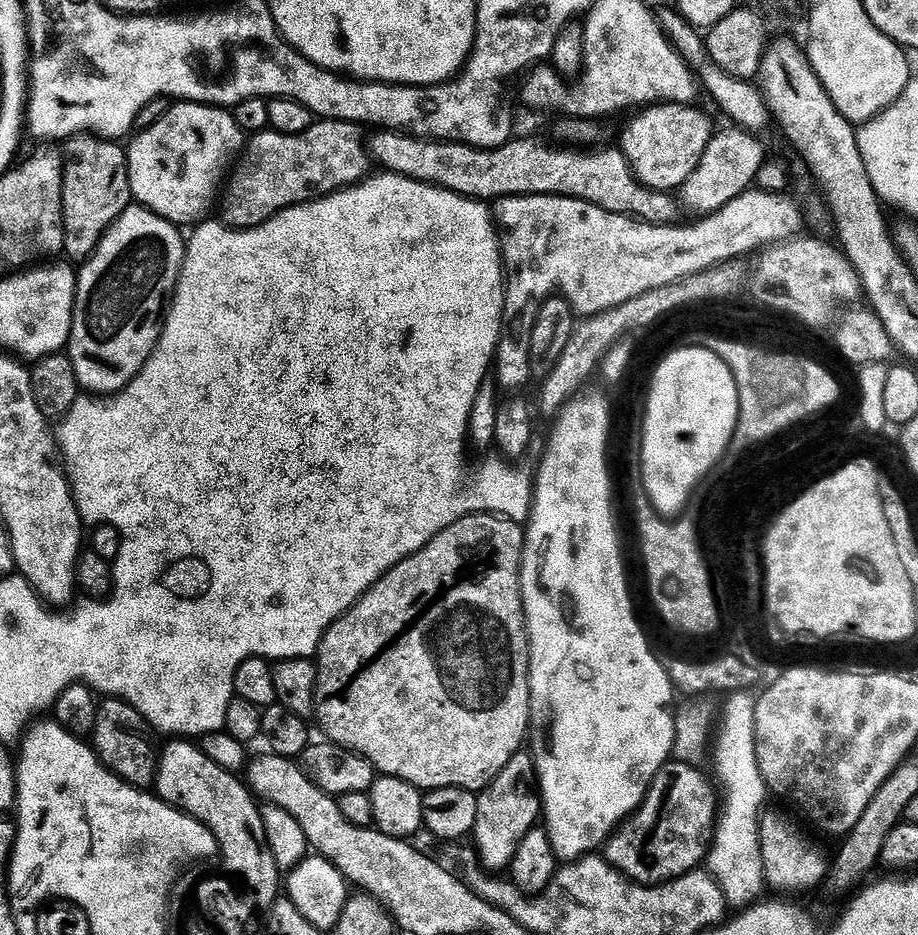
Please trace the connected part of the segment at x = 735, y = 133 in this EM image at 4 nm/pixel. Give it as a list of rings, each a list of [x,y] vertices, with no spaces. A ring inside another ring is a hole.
[[[728,126],[725,132],[717,131],[706,146],[706,154],[698,162],[694,174],[678,190],[678,200],[701,217],[717,212],[726,202],[738,198],[755,185],[758,170],[764,164],[766,153],[759,135],[739,126]]]

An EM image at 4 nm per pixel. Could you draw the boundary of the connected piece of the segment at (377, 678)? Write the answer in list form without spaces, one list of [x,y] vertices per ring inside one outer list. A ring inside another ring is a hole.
[[[495,514],[463,516],[462,519],[455,520],[446,530],[439,532],[422,550],[418,550],[410,558],[398,562],[398,566],[390,569],[369,592],[365,592],[364,595],[360,597],[359,602],[357,602],[345,616],[340,616],[328,627],[320,643],[320,650],[314,657],[316,669],[320,672],[318,674],[318,682],[316,683],[316,710],[314,716],[315,719],[320,719],[320,728],[328,735],[325,737],[327,737],[331,743],[340,744],[342,747],[351,750],[351,752],[356,752],[359,756],[365,756],[367,760],[375,766],[379,775],[402,778],[421,790],[431,790],[433,788],[465,788],[466,790],[479,794],[488,787],[490,782],[494,782],[494,778],[498,778],[498,774],[502,774],[506,762],[510,762],[510,758],[514,758],[514,754],[518,754],[525,747],[524,739],[528,736],[528,724],[531,725],[533,723],[532,691],[530,690],[530,658],[532,655],[530,654],[530,646],[528,645],[528,623],[524,617],[524,603],[522,602],[522,590],[520,589],[520,564],[524,560],[524,534],[525,529],[521,527],[517,521],[502,516]]]

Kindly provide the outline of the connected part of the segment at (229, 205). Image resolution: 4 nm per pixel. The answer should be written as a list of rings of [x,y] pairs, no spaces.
[[[317,119],[311,126],[310,130],[306,130],[302,134],[282,134],[281,132],[258,132],[251,137],[250,143],[245,147],[238,163],[233,167],[227,181],[226,187],[222,192],[222,208],[224,204],[223,223],[229,228],[256,228],[259,224],[264,224],[272,216],[277,216],[282,210],[293,208],[295,204],[309,204],[311,200],[320,200],[323,196],[330,196],[334,192],[339,192],[345,188],[353,187],[365,179],[370,172],[370,161],[368,158],[368,147],[366,145],[366,136],[361,125],[352,124],[348,120],[326,120]]]

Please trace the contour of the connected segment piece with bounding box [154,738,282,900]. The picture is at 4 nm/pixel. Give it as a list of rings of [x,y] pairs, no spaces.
[[[172,738],[167,742],[169,744],[165,748],[163,745],[158,756],[155,795],[172,807],[180,809],[181,813],[188,815],[189,812],[197,820],[195,822],[197,825],[208,828],[218,844],[222,846],[222,854],[228,856],[228,864],[232,864],[232,868],[237,868],[239,872],[244,872],[246,879],[252,880],[255,888],[260,888],[260,896],[264,896],[264,900],[273,900],[274,894],[280,896],[282,873],[280,867],[274,862],[274,854],[270,854],[270,842],[266,842],[266,826],[262,826],[260,817],[261,805],[254,799],[245,781],[239,775],[222,770],[222,766],[210,762],[210,758],[206,756],[199,743],[188,738]]]

